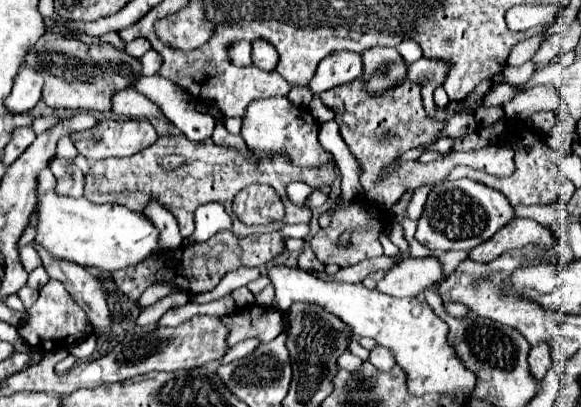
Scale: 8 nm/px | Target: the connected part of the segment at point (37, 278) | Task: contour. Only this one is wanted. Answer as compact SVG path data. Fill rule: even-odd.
M33 269L33 271L29 273L27 285L29 285L31 289L39 289L39 287L43 287L43 283L47 283L47 281L49 281L49 275L47 275L45 269Z

